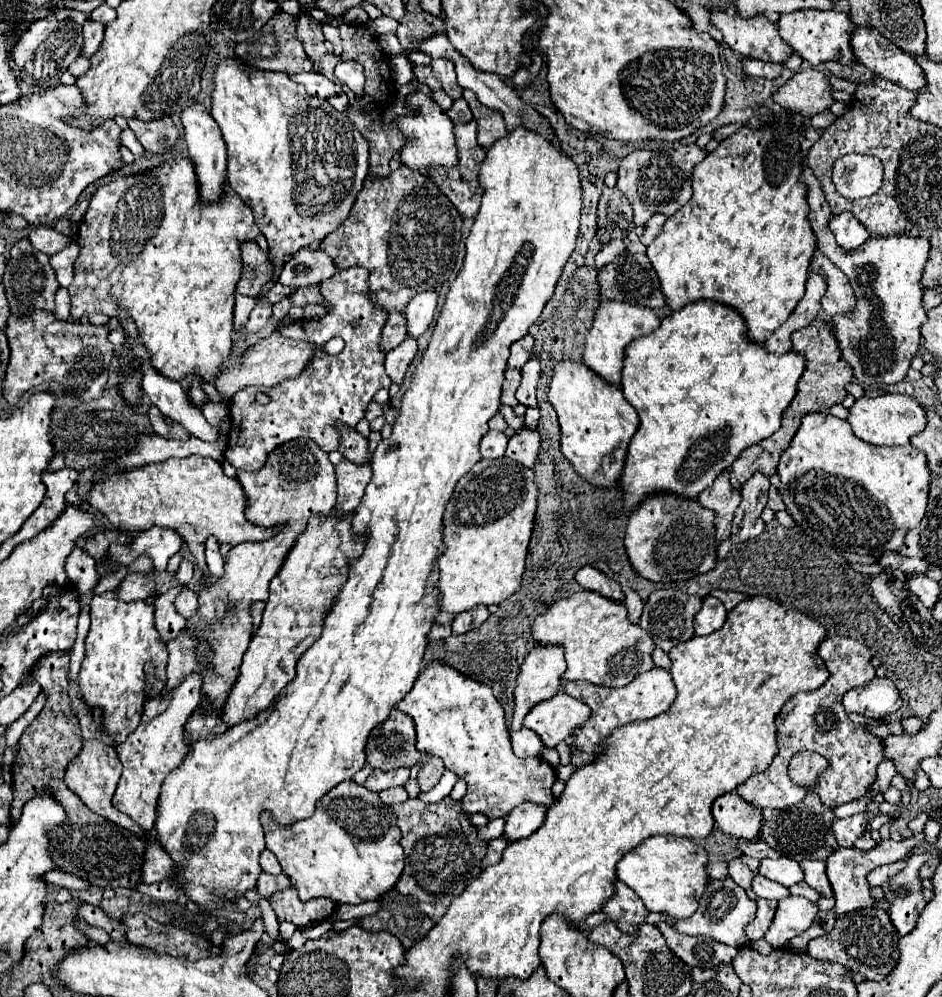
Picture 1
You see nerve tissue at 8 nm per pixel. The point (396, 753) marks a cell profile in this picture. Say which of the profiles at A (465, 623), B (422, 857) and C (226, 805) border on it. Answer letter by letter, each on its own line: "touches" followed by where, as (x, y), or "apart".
A: apart
B: apart
C: touches (373, 729)

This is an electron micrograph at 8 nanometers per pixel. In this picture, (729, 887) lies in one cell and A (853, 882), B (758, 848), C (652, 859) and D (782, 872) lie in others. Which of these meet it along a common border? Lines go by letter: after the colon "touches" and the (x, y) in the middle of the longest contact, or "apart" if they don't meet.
A: apart
B: apart
C: touches (698, 904)
D: apart

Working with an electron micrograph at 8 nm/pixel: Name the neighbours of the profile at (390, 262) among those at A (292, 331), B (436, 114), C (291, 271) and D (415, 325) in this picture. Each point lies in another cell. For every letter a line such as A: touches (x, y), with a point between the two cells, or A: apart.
A: touches (368, 285)
B: touches (415, 170)
C: touches (329, 258)
D: touches (416, 295)

